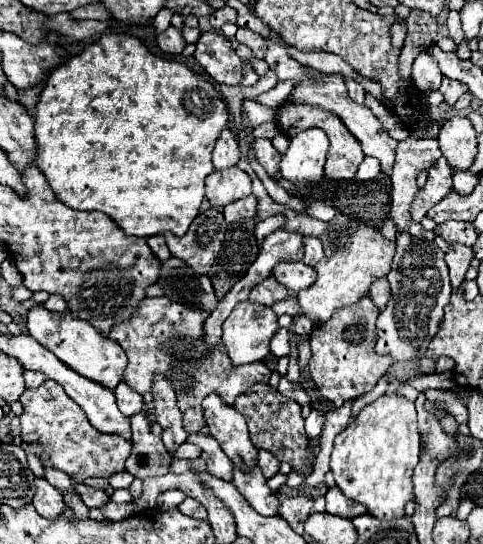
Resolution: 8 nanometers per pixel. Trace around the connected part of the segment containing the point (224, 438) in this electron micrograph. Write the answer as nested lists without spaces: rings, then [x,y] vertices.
[[[216,393],[204,397],[202,409],[212,437],[220,443],[222,451],[232,459],[232,463],[244,463],[248,467],[256,465],[258,449],[252,445],[248,437],[246,419],[242,417],[242,413],[218,399]]]

